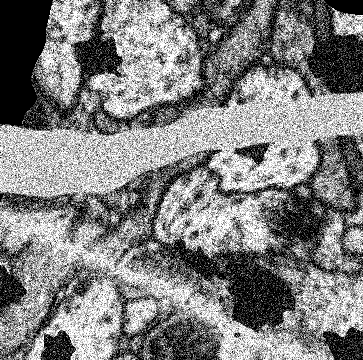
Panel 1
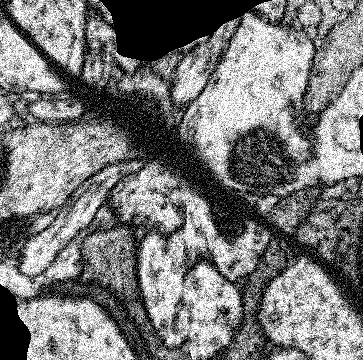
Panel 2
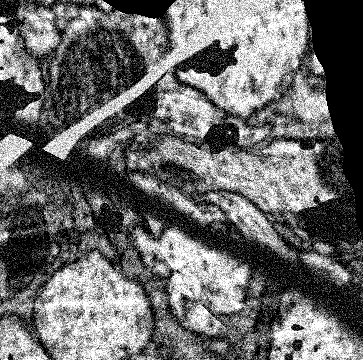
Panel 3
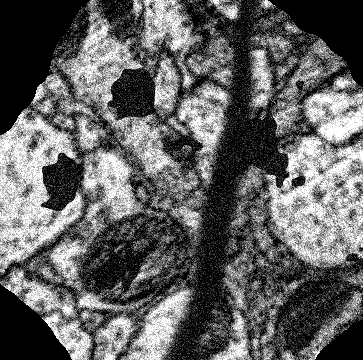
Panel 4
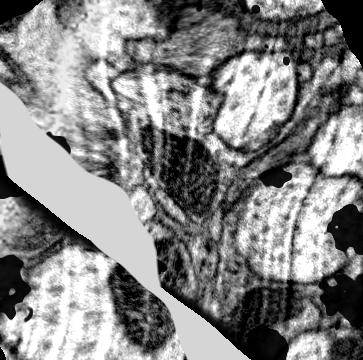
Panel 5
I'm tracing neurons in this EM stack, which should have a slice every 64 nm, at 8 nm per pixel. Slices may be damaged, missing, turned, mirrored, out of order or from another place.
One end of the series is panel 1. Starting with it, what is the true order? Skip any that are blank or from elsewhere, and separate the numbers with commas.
1, 2, 3, 4, 5

